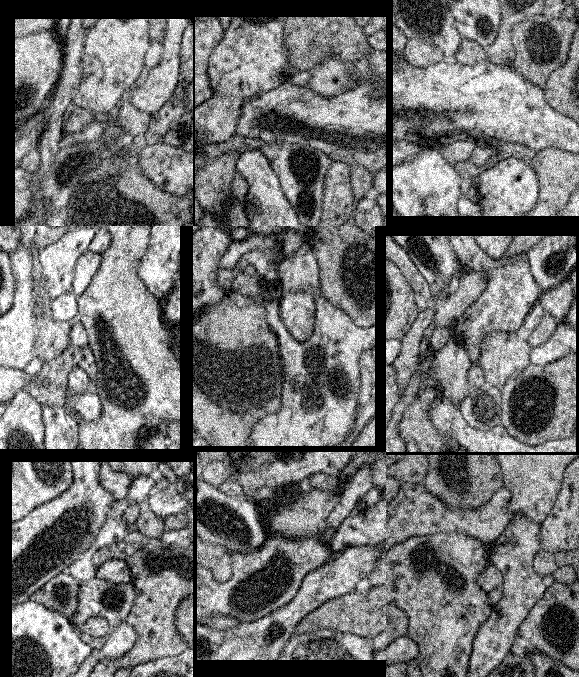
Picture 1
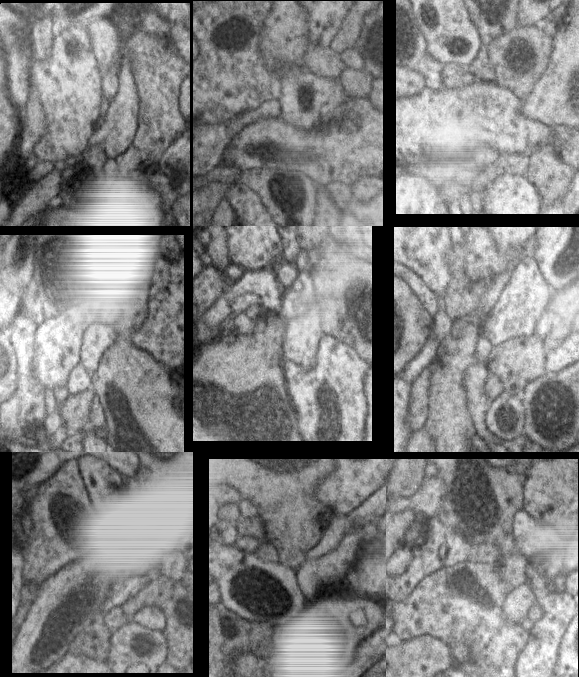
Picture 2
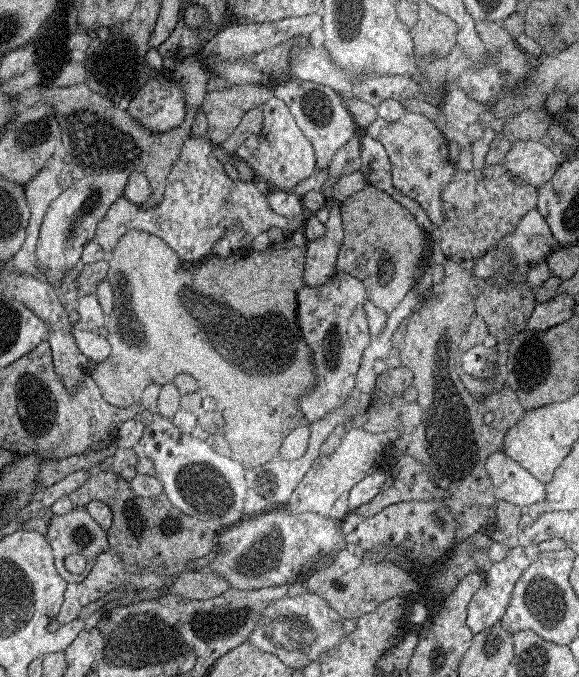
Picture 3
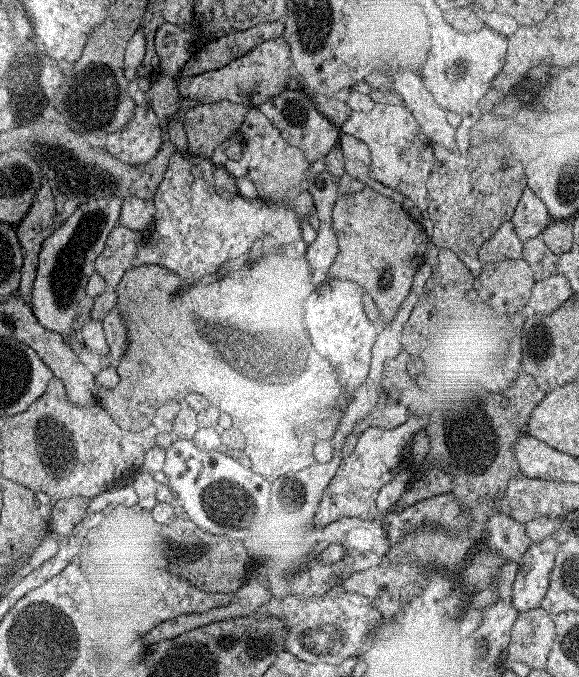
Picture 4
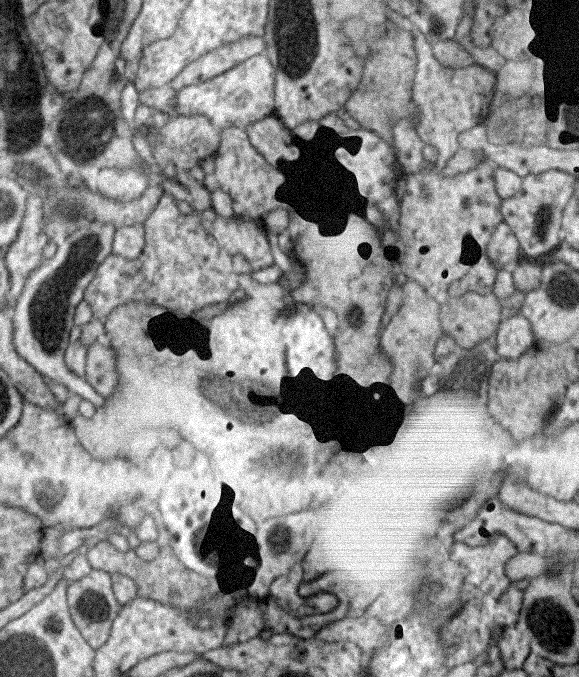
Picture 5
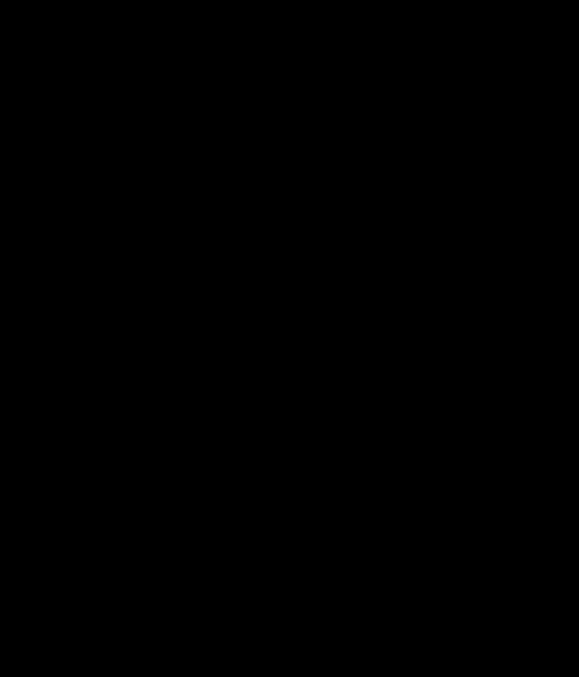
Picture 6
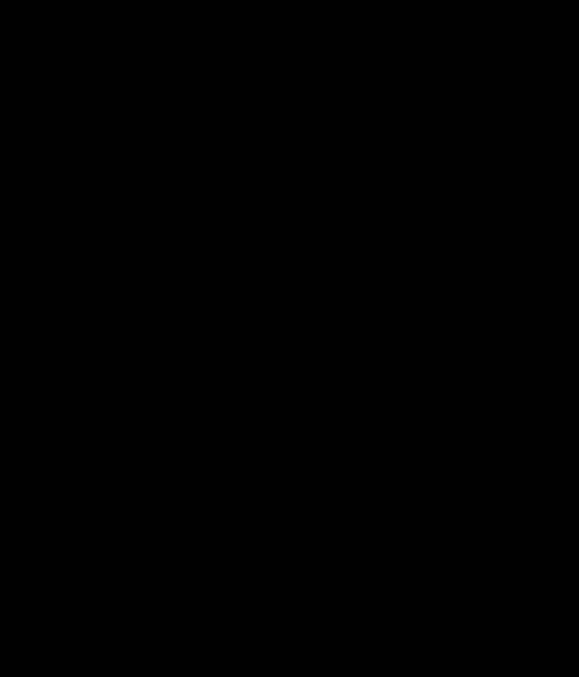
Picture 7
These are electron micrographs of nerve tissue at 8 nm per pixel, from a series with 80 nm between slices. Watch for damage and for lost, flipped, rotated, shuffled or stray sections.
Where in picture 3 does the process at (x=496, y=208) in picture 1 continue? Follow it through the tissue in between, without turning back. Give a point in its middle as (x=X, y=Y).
(x=534, y=162)

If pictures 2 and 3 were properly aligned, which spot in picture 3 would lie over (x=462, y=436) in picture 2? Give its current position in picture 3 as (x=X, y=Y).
(x=442, y=376)

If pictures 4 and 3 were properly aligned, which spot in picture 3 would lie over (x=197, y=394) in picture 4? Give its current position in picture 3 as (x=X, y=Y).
(x=181, y=372)

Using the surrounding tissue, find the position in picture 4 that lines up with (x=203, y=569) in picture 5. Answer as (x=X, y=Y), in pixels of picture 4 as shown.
(x=214, y=529)

